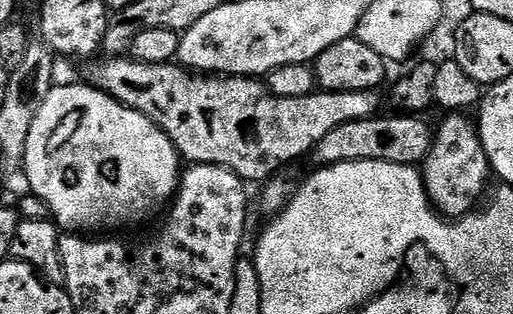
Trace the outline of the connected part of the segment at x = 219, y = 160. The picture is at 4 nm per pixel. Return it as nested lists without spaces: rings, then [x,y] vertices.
[[[129,57],[122,58],[106,58],[102,64],[92,65],[86,72],[89,78],[89,85],[108,93],[112,98],[118,100],[124,106],[128,106],[133,110],[142,112],[143,115],[163,130],[165,136],[176,145],[176,151],[180,154],[181,159],[187,160],[192,164],[202,166],[221,166],[230,172],[234,172],[245,183],[257,182],[263,184],[273,177],[283,168],[287,162],[296,162],[300,157],[311,155],[312,150],[320,143],[322,136],[327,136],[333,130],[338,128],[338,124],[350,124],[350,120],[366,120],[367,118],[375,118],[381,113],[380,110],[380,94],[375,90],[367,90],[366,92],[330,92],[329,90],[317,92],[310,96],[294,96],[293,98],[283,98],[282,96],[274,96],[269,92],[267,85],[263,81],[257,80],[252,76],[197,76],[195,73],[189,72],[185,67],[179,64],[142,64],[136,59]]]

